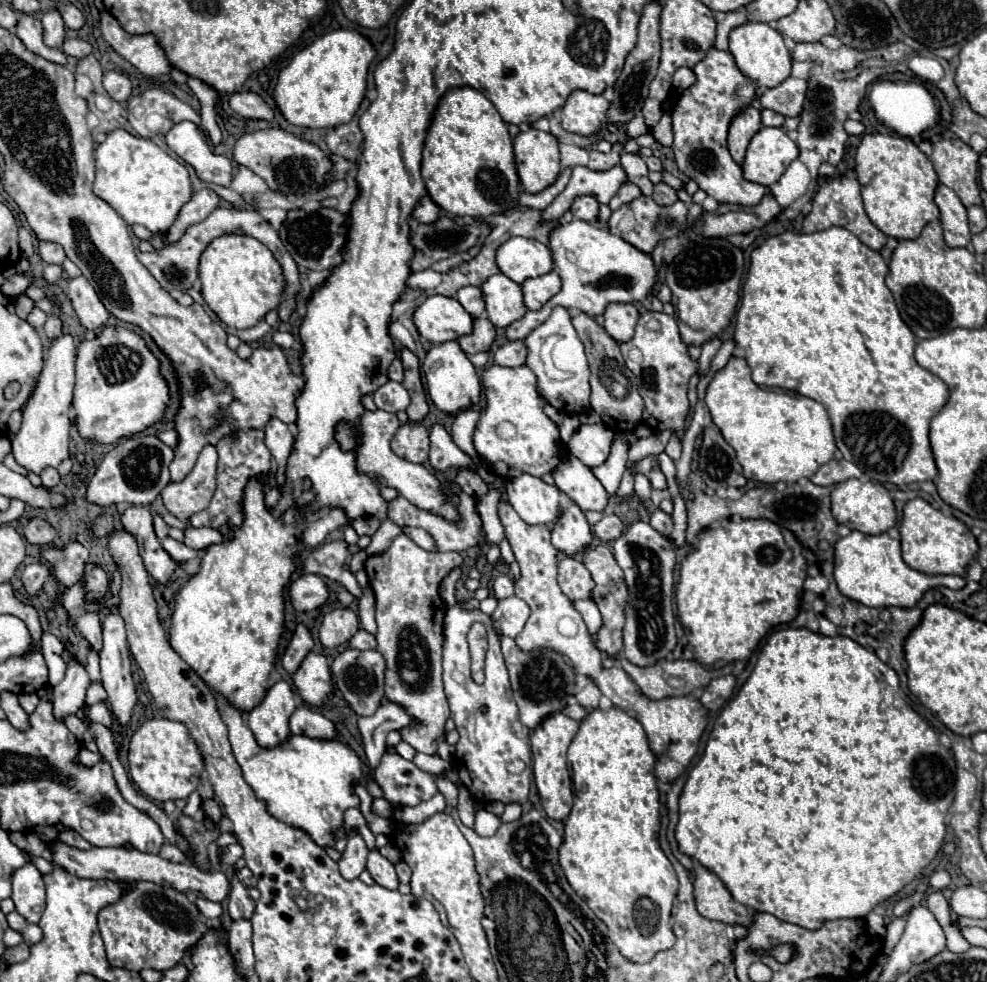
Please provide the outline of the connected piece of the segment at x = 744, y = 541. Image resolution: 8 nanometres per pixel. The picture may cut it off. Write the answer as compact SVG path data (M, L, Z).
M742 520L742 522L730 522L722 528L716 530L708 530L700 536L698 548L692 550L680 564L680 580L676 584L676 608L678 608L678 620L688 636L688 644L694 652L694 658L698 662L702 662L702 666L714 666L718 660L724 662L736 662L736 660L748 660L750 654L756 650L758 642L778 624L784 622L792 622L798 616L798 608L800 608L800 598L802 598L802 584L806 580L806 560L802 558L802 544L794 538L794 534L784 532L780 526L776 526L770 520Z

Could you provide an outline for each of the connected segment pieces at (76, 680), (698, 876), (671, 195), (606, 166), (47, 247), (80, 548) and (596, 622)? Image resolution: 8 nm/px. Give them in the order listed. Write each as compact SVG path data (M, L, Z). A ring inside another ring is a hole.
M72 658L68 662L64 680L56 684L52 690L54 714L58 720L62 720L68 714L76 714L80 710L80 706L84 704L88 686L90 686L90 678L84 664L78 658Z
M698 866L692 870L692 876L694 876L696 906L704 918L718 920L730 926L740 924L746 928L754 922L754 912L738 904L714 872L710 872L704 866Z
M664 182L654 184L654 194L652 194L652 198L654 198L654 202L658 202L660 206L670 206L670 204L674 204L674 202L678 200L676 190L670 188L670 186L664 184Z
M596 148L590 150L590 160L588 160L588 168L590 170L610 170L620 162L620 154L616 150L602 154Z
M40 242L38 252L40 252L42 260L48 264L62 264L66 260L64 248L60 244L54 244L54 242Z
M74 540L62 546L42 548L40 558L48 564L50 574L56 578L58 586L70 588L84 578L84 568L88 564L88 548Z
M588 598L588 600L576 600L576 602L572 602L572 604L574 604L574 608L582 614L584 624L588 626L590 634L594 634L594 632L602 626L602 616L600 616L600 610L598 610L598 606L594 604L594 600L592 600L592 598Z

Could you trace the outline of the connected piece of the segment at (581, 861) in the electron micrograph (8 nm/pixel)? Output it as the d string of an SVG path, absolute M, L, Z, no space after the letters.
M616 706L610 710L590 710L568 748L568 764L577 790L575 796L584 794L582 798L574 798L572 812L564 822L564 840L558 850L558 860L568 884L576 892L584 892L586 904L608 926L610 940L630 962L650 962L658 952L674 946L676 940L670 928L670 910L678 892L678 878L658 842L660 796L652 772L654 762L656 756L648 746L642 724Z

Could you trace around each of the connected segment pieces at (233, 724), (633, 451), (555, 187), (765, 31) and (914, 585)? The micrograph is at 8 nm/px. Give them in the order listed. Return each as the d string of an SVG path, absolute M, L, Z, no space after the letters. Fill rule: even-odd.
M220 702L220 714L230 730L230 744L242 766L244 780L254 794L268 804L270 814L290 826L306 830L318 846L334 846L332 834L342 826L344 810L360 804L354 794L354 782L362 778L362 760L356 752L340 740L314 740L308 736L290 736L290 740L280 746L266 750L258 746L238 710Z
M664 430L664 432L658 432L658 434L652 434L648 438L640 438L636 440L630 450L628 450L628 460L632 464L640 462L642 458L650 456L650 454L656 454L656 452L662 452L670 440L670 436L674 434L674 430Z
M564 168L556 182L550 184L548 188L544 188L542 192L536 192L536 194L530 194L530 192L520 192L518 194L518 204L526 206L526 208L536 208L536 210L544 210L552 204L552 200L566 188L566 182L570 180L570 168Z
M746 22L738 28L734 28L730 32L730 52L736 60L736 66L740 68L740 72L744 76L748 76L750 80L754 80L758 86L762 88L774 88L780 82L784 82L790 76L790 52L784 46L784 40L780 36L778 30L770 28L768 24L760 24L760 22Z
M852 530L848 536L840 538L834 544L834 580L838 590L864 606L914 606L922 594L934 586L948 586L960 590L966 586L964 576L930 576L918 570L912 570L900 552L900 540L890 538L886 532L878 536L862 534Z

